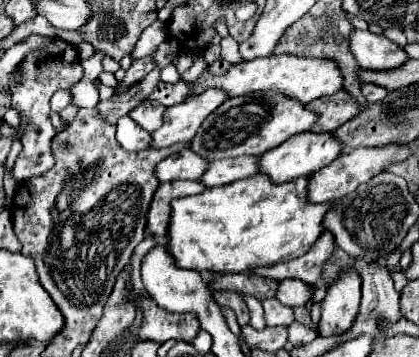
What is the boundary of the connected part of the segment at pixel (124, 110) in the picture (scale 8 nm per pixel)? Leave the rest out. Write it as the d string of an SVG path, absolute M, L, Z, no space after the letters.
M155 67L141 83L131 87L127 93L111 97L107 101L99 101L95 109L101 115L101 119L105 119L105 123L115 125L117 119L127 115L133 107L137 107L141 103L141 99L145 99L145 95L149 95L149 91L153 91L153 87L157 83L159 83L159 69Z

